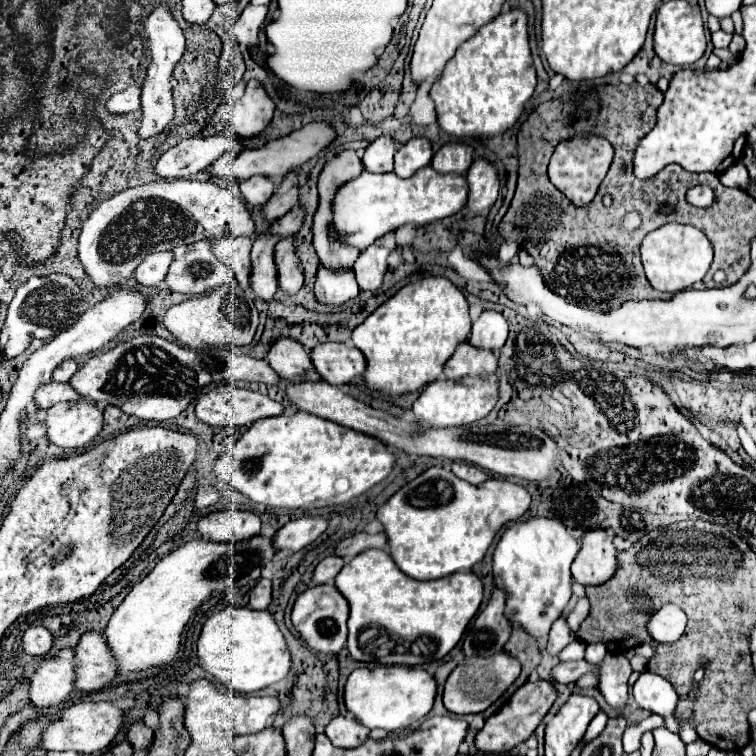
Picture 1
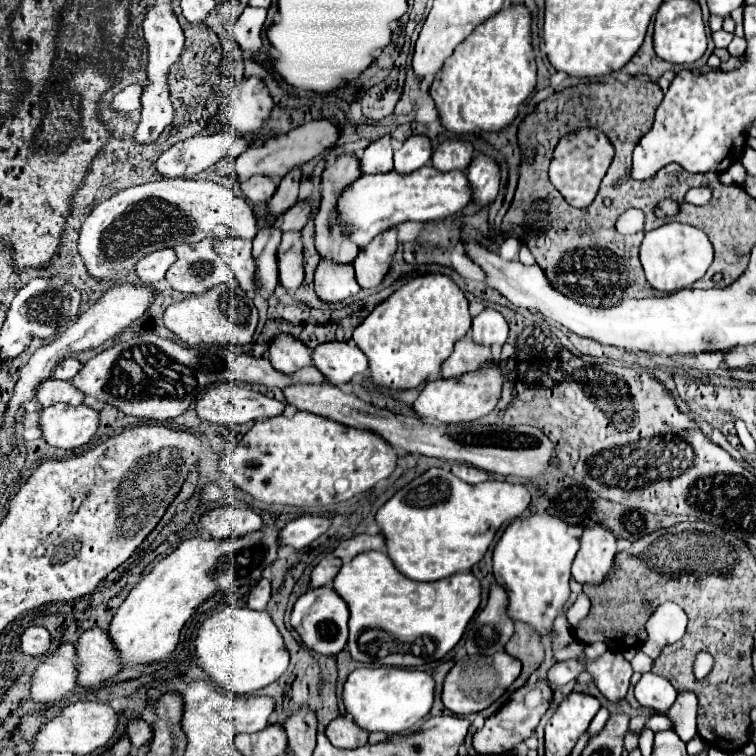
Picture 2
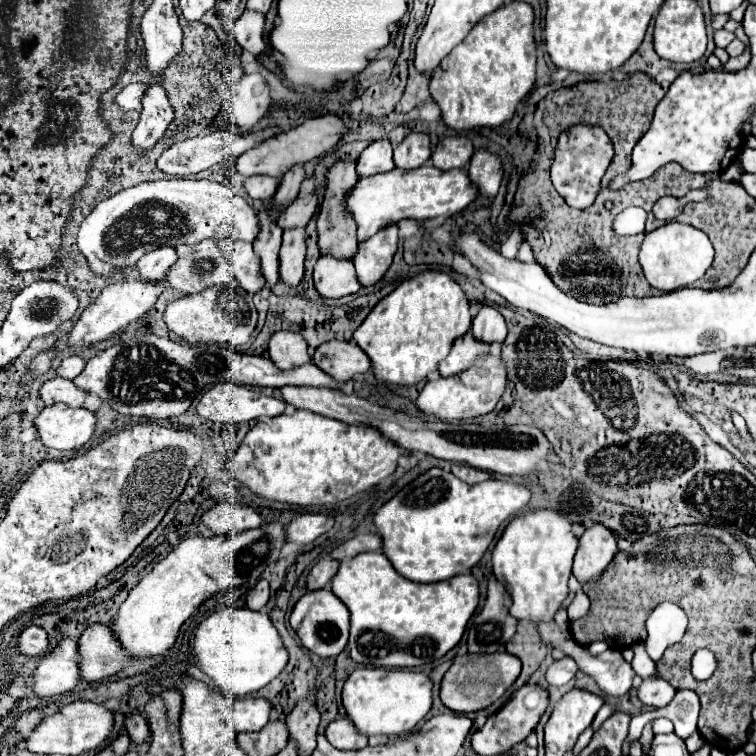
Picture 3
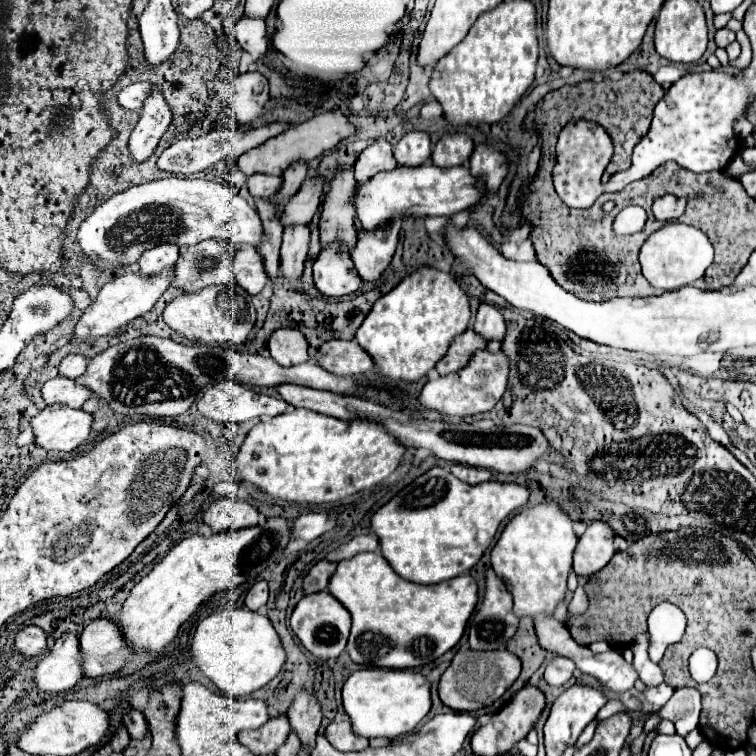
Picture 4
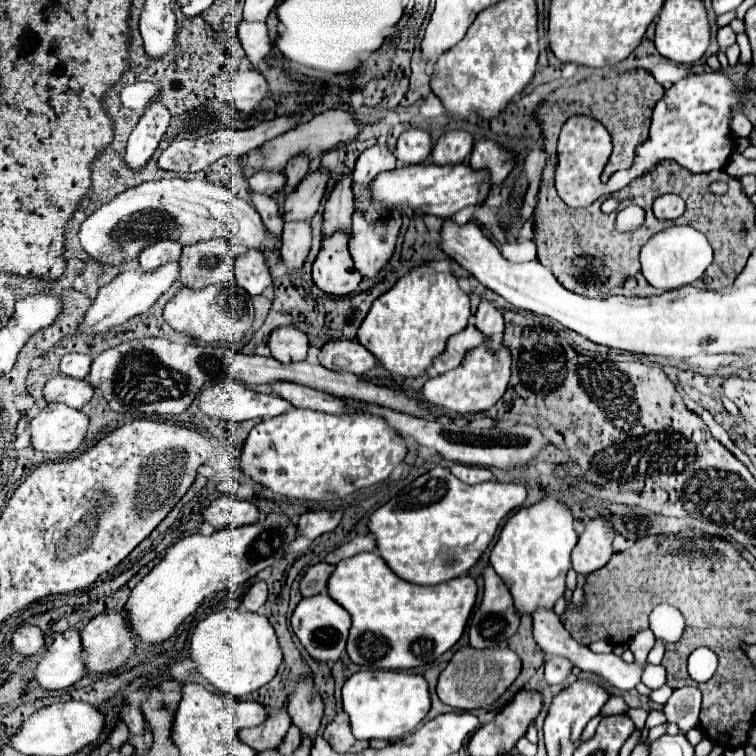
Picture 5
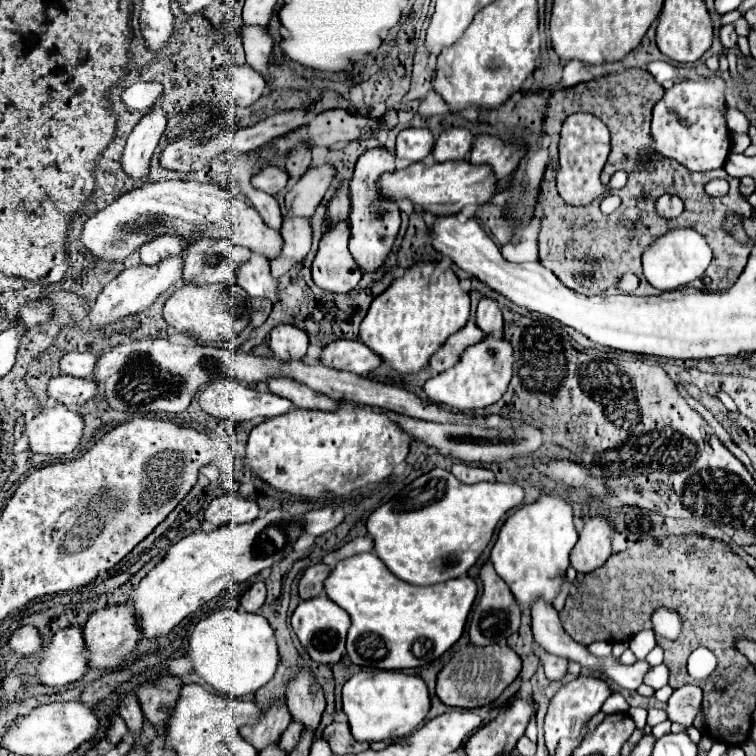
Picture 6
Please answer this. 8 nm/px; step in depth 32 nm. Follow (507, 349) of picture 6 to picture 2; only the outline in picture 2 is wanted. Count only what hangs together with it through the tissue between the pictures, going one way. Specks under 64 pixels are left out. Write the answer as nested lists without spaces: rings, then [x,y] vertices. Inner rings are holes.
[[[490,368],[488,372],[474,372],[468,376],[460,376],[460,380],[448,380],[448,378],[438,378],[434,382],[428,382],[420,396],[414,402],[414,412],[420,420],[430,424],[462,424],[462,422],[472,422],[496,406],[500,398],[500,388],[502,388],[502,372],[496,368]]]

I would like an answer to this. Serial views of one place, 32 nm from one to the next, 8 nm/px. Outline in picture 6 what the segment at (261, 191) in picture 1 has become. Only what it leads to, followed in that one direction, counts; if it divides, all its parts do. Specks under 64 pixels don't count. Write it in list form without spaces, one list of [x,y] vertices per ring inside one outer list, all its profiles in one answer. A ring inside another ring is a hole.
[[[262,168],[258,174],[252,176],[252,188],[262,190],[266,194],[278,194],[286,188],[288,174],[284,168]]]

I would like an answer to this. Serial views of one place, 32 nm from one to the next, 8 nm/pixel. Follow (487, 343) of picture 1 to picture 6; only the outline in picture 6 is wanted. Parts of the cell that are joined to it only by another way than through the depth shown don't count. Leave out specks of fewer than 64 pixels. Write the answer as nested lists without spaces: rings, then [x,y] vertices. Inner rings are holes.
[[[482,298],[480,300],[478,312],[476,312],[476,326],[486,336],[502,336],[502,330],[504,330],[502,312],[498,310],[494,300],[490,300],[490,298]]]

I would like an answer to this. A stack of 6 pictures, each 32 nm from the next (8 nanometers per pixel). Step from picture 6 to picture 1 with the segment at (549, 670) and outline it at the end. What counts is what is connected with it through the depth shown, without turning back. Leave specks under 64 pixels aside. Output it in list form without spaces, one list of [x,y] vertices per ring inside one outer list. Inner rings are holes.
[[[586,660],[580,662],[560,662],[554,670],[552,670],[552,682],[558,684],[572,684],[576,682],[580,676],[584,674],[596,674],[598,668]]]

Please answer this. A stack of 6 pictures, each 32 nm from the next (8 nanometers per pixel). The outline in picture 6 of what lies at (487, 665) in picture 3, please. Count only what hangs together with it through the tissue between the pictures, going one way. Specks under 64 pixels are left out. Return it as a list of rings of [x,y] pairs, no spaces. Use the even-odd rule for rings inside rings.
[[[472,644],[462,646],[450,662],[444,666],[444,670],[438,674],[436,694],[438,698],[454,708],[480,708],[492,704],[520,674],[522,662],[514,650],[508,646],[488,646],[488,648],[476,648]]]

